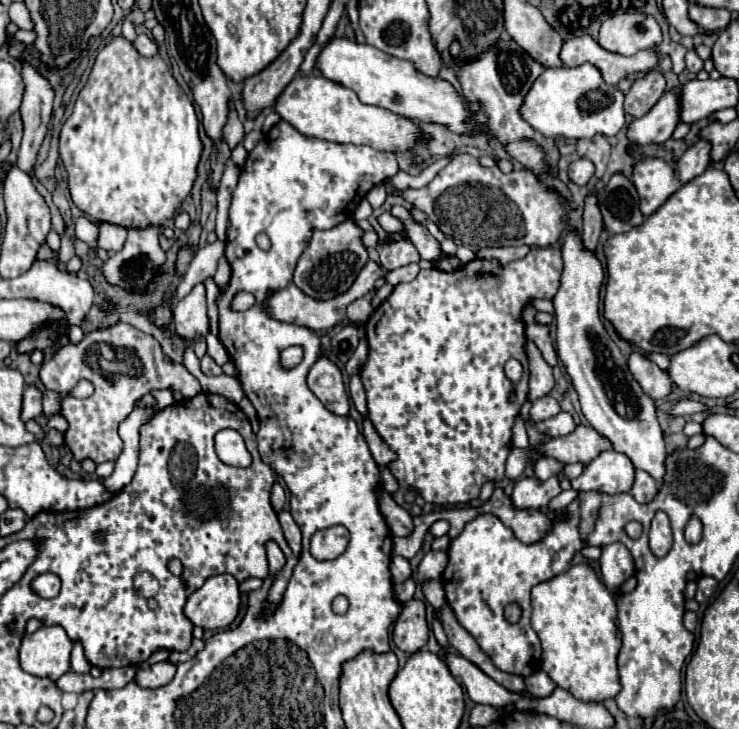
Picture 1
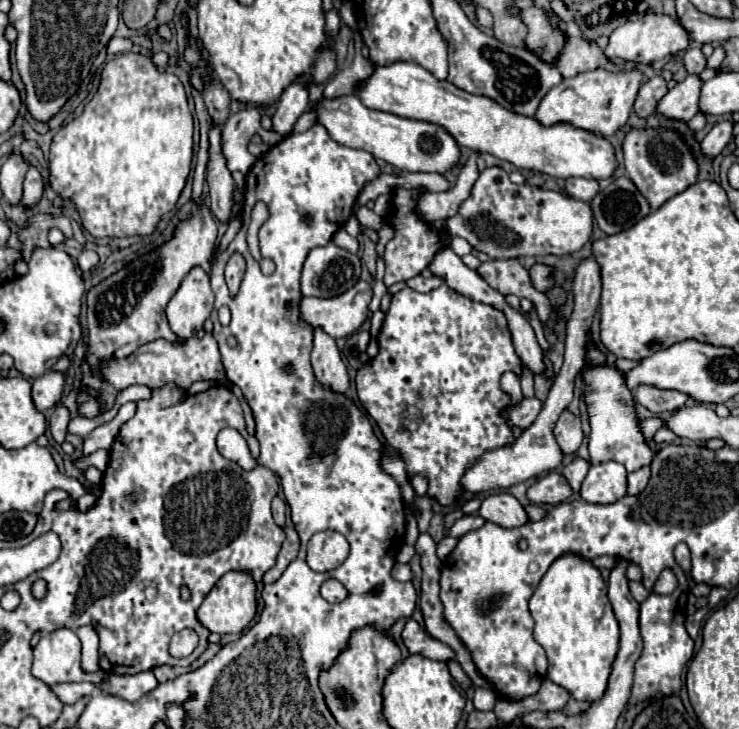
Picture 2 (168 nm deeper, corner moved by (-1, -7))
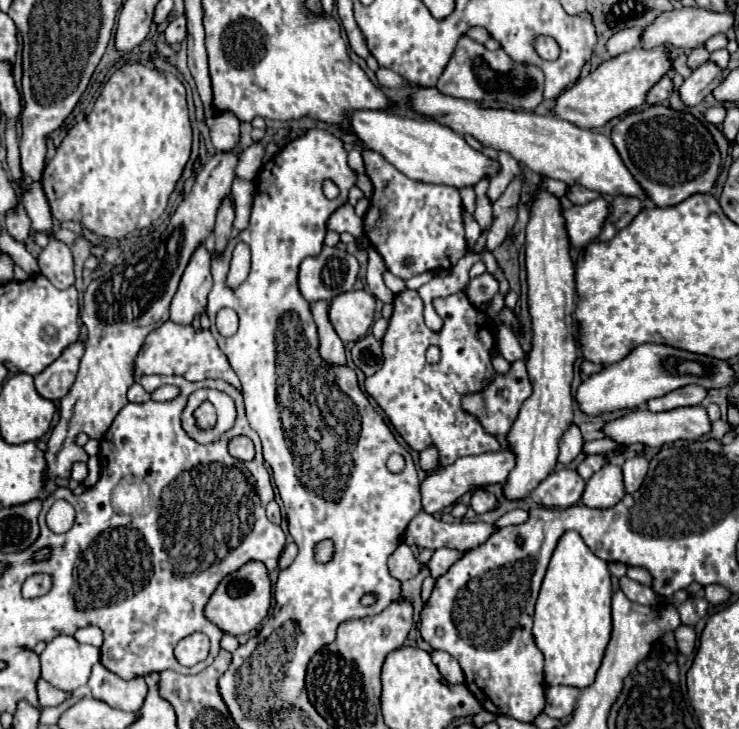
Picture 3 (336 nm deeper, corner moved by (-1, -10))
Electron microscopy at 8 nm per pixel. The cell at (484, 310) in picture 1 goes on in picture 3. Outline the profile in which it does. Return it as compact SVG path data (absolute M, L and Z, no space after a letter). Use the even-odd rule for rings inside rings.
M402 291L394 299L394 313L390 317L388 331L382 339L382 353L384 353L384 365L380 371L376 371L372 377L366 377L364 389L366 393L380 405L380 409L386 413L390 423L394 425L396 433L414 449L424 451L426 447L434 445L440 453L440 467L452 465L458 457L464 455L478 455L488 451L498 451L500 443L494 435L486 433L480 421L474 415L468 415L462 409L462 397L468 393L480 393L494 377L492 367L492 351L496 349L496 327L492 319L474 307L464 293L454 293L448 297L434 299L434 309L442 317L444 325L440 331L432 331L424 323L424 303L418 297L416 291ZM430 345L436 345L440 349L440 361L436 365L426 361L426 349Z

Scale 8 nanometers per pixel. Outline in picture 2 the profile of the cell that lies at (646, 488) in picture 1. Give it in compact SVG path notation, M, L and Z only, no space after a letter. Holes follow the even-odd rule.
M644 466L636 472L630 472L628 474L628 494L636 496L638 492L642 492L648 484L648 478L650 478L650 466Z

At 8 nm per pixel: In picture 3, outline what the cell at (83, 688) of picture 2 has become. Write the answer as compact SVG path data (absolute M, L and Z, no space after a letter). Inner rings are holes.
M44 679L38 681L38 699L42 707L56 707L60 703L64 703L70 697L70 693L60 691L56 687L52 687L50 683L44 683Z

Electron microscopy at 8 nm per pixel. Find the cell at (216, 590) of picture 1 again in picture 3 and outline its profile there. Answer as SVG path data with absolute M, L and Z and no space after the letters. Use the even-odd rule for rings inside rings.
M246 563L232 575L226 575L216 591L212 593L204 615L208 621L212 621L216 627L220 627L224 633L230 633L234 637L252 631L270 609L270 597L272 597L272 585L266 573L266 567L262 563Z

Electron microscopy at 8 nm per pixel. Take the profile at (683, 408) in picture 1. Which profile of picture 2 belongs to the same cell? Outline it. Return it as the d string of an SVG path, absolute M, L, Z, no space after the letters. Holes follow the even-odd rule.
M648 418L648 420L642 420L642 426L640 426L640 432L644 432L644 440L652 440L652 436L656 434L656 430L662 426L664 422L660 418Z

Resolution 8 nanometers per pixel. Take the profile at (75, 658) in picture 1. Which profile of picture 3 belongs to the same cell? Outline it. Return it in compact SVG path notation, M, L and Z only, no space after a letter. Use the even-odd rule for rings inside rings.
M88 625L88 627L76 631L74 639L78 643L88 643L88 645L100 647L102 645L102 631L98 627L94 627L94 625Z

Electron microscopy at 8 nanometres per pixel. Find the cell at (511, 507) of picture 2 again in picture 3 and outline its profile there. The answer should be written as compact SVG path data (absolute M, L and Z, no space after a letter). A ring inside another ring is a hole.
M476 491L476 493L472 495L470 507L472 507L478 515L484 515L484 513L490 513L490 511L498 509L498 499L496 499L496 495L490 493L490 491Z

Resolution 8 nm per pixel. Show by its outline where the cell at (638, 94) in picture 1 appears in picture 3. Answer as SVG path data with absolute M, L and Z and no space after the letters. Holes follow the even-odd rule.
M664 75L664 77L648 91L646 103L648 103L648 105L660 105L660 103L664 103L664 101L668 99L670 93L672 93L672 81Z

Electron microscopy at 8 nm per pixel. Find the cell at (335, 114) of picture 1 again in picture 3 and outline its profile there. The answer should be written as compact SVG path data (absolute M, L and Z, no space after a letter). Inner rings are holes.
M358 109L350 115L352 133L370 151L380 153L388 163L414 181L440 183L452 187L474 187L484 175L494 177L498 161L490 161L480 151L474 151L464 137L454 133L450 127L420 117L396 117L384 111Z

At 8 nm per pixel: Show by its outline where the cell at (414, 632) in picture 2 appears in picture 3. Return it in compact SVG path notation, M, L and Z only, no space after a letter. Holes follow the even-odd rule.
M432 651L430 657L438 665L440 673L444 675L444 679L448 683L464 683L464 671L462 671L460 663L452 655L448 655L446 651Z

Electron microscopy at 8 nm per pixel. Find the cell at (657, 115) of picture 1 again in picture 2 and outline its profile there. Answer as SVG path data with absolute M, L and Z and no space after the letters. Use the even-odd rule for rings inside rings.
M688 74L686 80L678 82L668 94L660 100L658 112L668 118L678 120L690 120L698 112L698 100L700 100L700 88L702 80L698 74Z

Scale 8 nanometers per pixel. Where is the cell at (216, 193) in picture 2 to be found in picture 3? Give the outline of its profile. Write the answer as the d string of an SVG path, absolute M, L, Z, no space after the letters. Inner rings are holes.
M226 195L222 199L222 205L216 215L216 225L214 225L214 237L216 237L216 251L222 251L228 243L228 237L232 233L232 221L234 221L234 207L232 207L232 197Z

